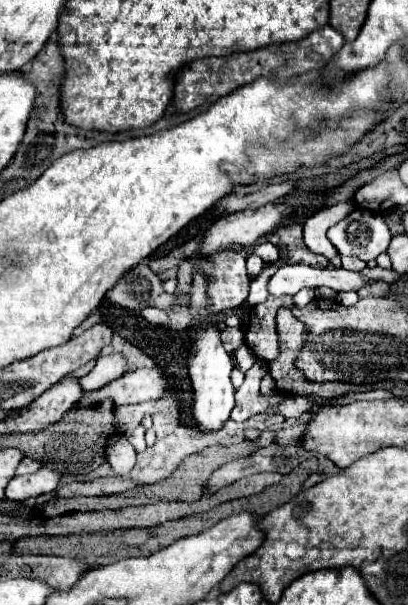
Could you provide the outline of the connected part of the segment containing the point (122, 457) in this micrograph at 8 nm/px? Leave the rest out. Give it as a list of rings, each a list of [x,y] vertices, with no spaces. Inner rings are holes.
[[[113,434],[109,438],[105,456],[107,456],[107,464],[113,468],[117,476],[127,476],[135,466],[135,450],[123,434]]]

